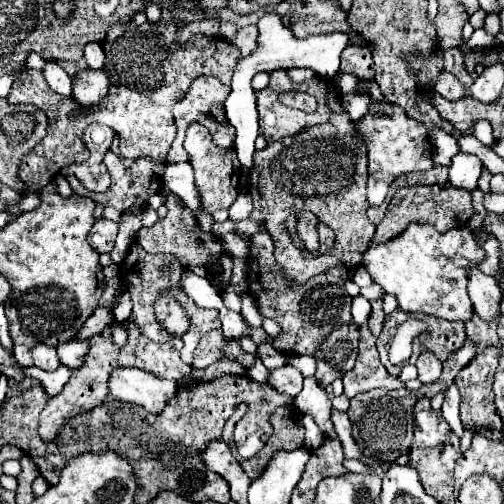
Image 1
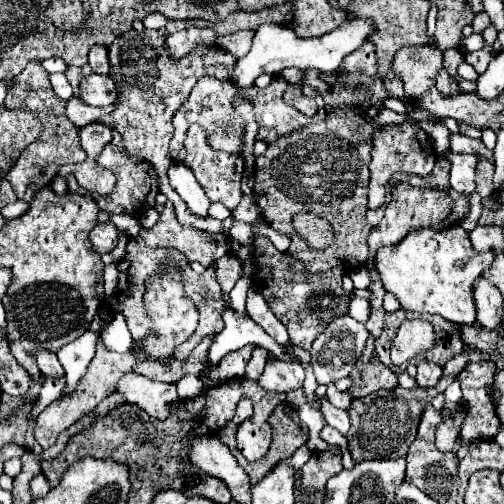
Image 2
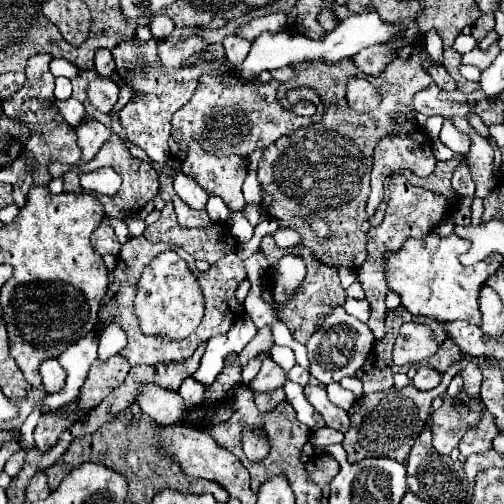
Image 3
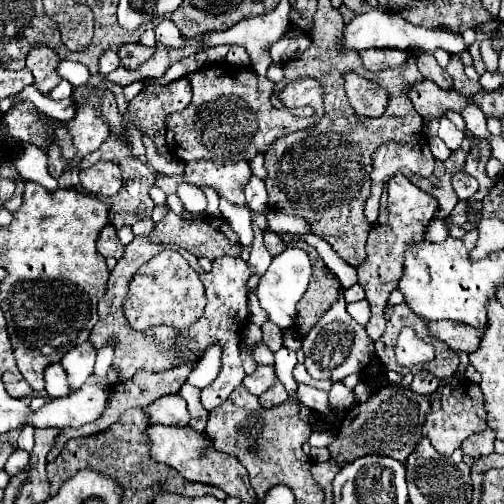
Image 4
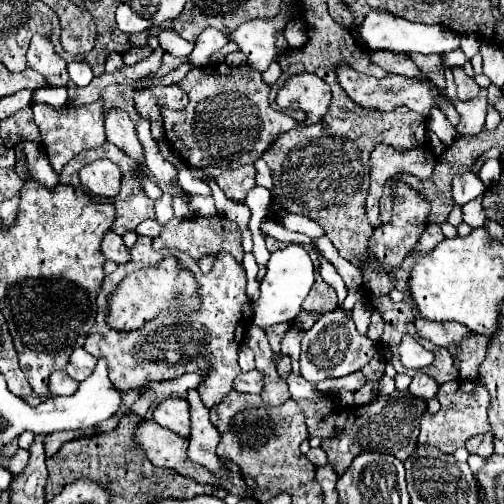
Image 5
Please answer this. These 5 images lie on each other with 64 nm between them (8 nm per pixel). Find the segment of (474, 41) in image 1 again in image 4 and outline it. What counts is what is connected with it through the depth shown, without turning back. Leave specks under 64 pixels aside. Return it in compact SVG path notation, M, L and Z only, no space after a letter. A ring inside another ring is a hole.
M374 8L370 12L364 12L356 16L350 24L344 28L344 48L396 48L396 50L408 50L408 52L434 52L436 48L442 48L450 54L458 54L466 50L466 44L460 34L452 34L444 28L424 28L424 26L414 26L406 22L402 16L390 16L388 12Z

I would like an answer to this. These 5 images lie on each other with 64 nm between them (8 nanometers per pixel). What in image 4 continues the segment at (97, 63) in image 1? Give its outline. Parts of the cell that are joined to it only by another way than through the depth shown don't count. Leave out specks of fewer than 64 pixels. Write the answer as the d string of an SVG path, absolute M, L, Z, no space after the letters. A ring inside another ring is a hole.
M104 52L100 58L100 74L110 74L120 66L120 58L116 52Z

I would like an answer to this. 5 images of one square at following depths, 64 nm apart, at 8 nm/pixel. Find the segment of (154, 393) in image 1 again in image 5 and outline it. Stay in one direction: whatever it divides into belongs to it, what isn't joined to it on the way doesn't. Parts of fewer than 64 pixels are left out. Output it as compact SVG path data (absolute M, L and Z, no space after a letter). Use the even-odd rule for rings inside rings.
M168 398L154 408L154 420L176 432L182 438L190 438L190 408L184 398Z

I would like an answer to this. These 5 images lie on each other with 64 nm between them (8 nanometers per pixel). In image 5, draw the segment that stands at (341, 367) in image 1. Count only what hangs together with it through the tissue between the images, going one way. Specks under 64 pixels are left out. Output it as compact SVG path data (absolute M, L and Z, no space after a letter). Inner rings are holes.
M340 308L324 314L302 338L302 352L300 352L300 376L308 380L310 384L316 384L320 380L326 380L330 376L340 378L352 372L362 370L372 356L376 354L376 342L372 342L366 336L360 336L356 332L356 326L350 318L346 318L344 308Z

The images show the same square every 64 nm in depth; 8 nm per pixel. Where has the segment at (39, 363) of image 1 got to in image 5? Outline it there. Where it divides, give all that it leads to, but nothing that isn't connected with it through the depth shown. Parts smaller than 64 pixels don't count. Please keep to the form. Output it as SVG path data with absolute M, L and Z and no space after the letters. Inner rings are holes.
M54 372L50 376L50 390L54 396L72 396L78 388L78 382L74 382L66 372Z

